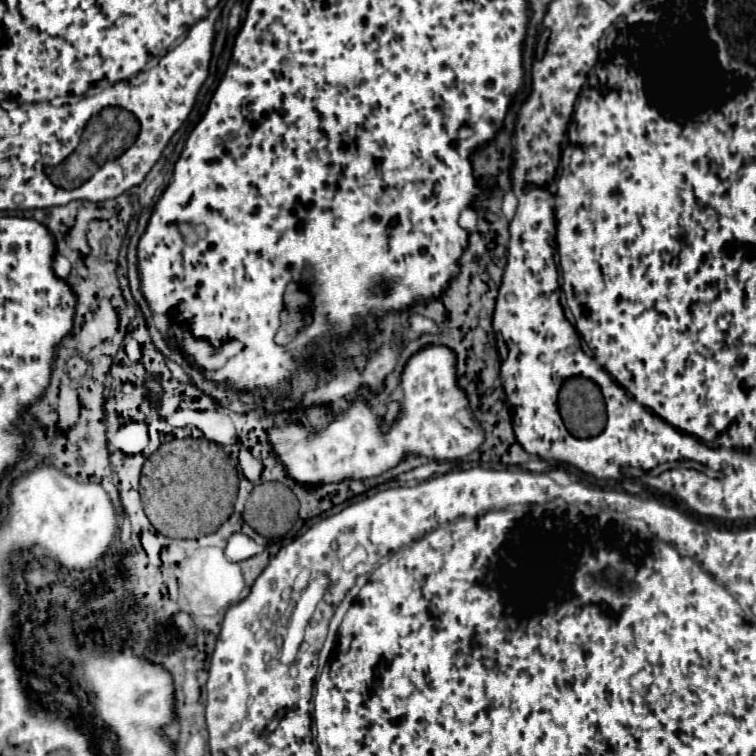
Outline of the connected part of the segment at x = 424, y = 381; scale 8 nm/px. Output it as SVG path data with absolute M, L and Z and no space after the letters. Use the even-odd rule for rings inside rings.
M426 346L410 358L410 362L402 374L402 384L400 384L404 390L402 418L394 426L390 426L390 428L382 426L382 422L378 422L378 418L374 416L368 402L364 398L358 398L348 408L346 414L338 416L322 432L310 434L310 428L304 428L304 426L286 426L286 428L270 430L268 440L272 444L272 450L282 460L288 474L296 482L310 484L310 486L318 486L318 484L326 484L326 482L340 482L346 478L378 476L378 474L386 472L388 468L394 468L410 452L418 454L418 456L426 456L426 458L436 458L436 460L464 458L482 444L484 432L470 430L458 420L458 412L464 406L468 406L468 400L466 400L466 394L456 386L456 368L454 366L456 366L456 356L452 350L448 350L444 346Z

